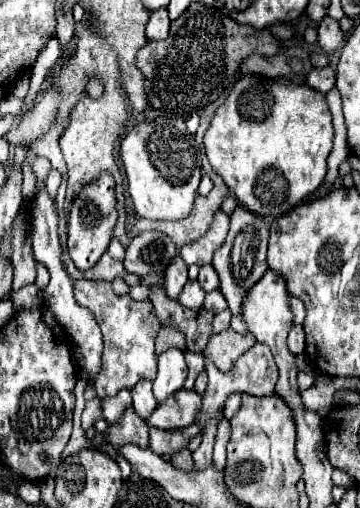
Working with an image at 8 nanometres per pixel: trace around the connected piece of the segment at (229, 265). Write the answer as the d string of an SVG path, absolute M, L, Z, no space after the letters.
M238 206L230 214L228 238L224 246L214 254L214 260L212 260L212 266L216 268L220 276L220 292L224 294L232 316L240 316L242 300L248 294L248 288L252 288L252 284L256 284L256 280L260 280L260 276L264 276L264 272L268 270L266 250L268 250L268 226L264 218L254 216L246 208Z

